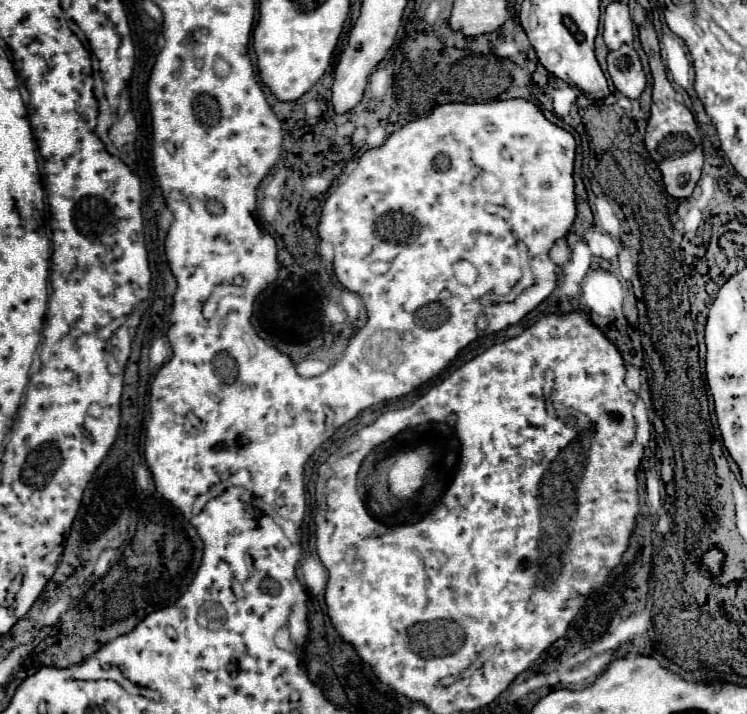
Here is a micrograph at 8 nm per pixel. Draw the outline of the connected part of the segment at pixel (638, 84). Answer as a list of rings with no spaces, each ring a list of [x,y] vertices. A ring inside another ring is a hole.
[[[623,45],[607,55],[607,71],[617,91],[629,99],[637,99],[647,85],[641,59],[633,45]]]

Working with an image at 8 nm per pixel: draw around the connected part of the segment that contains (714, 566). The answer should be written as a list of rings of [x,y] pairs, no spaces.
[[[711,549],[711,551],[707,551],[705,555],[703,555],[703,559],[701,559],[701,565],[705,567],[705,569],[709,569],[715,577],[721,573],[721,569],[723,569],[723,553],[719,551],[719,549]]]

